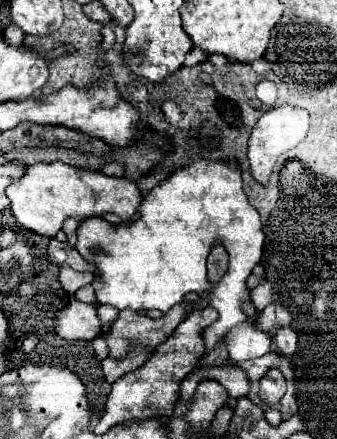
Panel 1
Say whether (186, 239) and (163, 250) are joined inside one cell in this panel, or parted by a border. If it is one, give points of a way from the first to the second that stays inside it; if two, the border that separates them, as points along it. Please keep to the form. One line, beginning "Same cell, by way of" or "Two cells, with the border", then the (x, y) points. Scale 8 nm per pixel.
Same cell, by way of (174, 245)

